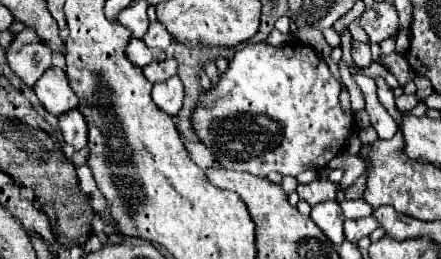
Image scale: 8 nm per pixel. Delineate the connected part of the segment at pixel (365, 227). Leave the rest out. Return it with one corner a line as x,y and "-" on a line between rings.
373,215
365,219
345,219
345,239
351,243
357,243
361,237
371,235
379,227
377,219

